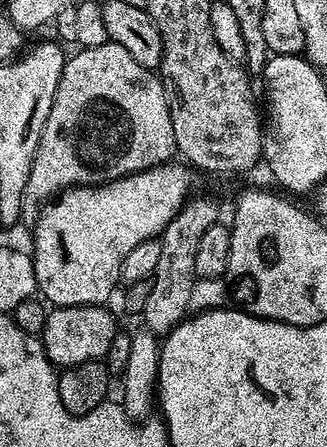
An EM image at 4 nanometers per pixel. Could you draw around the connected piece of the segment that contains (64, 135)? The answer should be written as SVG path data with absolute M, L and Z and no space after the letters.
M107 40L98 47L80 49L73 57L71 54L65 60L50 115L46 115L42 139L38 139L38 151L30 167L30 179L26 179L25 210L39 210L53 200L54 195L63 193L65 189L103 185L171 162L176 153L174 123L170 123L172 112L174 109L165 82L151 70L134 63L133 56L126 51L126 47Z

